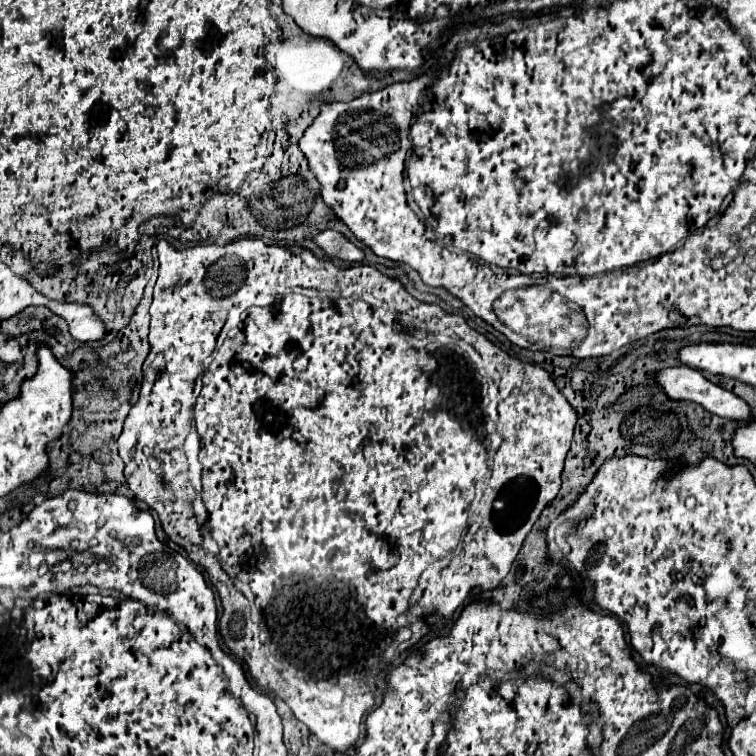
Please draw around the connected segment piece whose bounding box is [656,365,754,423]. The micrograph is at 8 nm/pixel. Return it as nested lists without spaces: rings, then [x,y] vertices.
[[[678,365],[678,367],[670,367],[670,369],[664,369],[656,375],[656,381],[662,385],[662,389],[666,391],[666,395],[670,399],[684,399],[684,401],[694,401],[698,405],[702,405],[704,409],[708,409],[710,413],[718,415],[718,417],[726,417],[726,419],[732,419],[732,421],[738,421],[738,423],[752,423],[754,417],[752,417],[752,411],[750,407],[746,405],[744,399],[740,399],[738,395],[734,395],[732,391],[726,391],[722,389],[720,385],[708,381],[700,371],[692,369],[692,367],[686,367],[686,365]]]

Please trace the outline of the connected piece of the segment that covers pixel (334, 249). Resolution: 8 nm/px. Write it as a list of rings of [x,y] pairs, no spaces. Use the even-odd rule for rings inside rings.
[[[320,231],[314,237],[314,241],[324,249],[324,253],[328,257],[338,257],[338,259],[352,261],[352,263],[360,263],[364,259],[364,251],[360,247],[356,247],[354,243],[350,243],[338,231]]]

